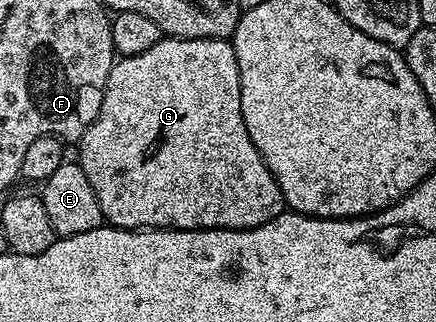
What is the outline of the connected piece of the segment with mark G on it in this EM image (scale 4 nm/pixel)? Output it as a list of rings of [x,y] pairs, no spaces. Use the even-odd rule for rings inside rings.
[[[164,38],[157,42],[157,46],[145,50],[145,54],[116,59],[103,91],[101,110],[97,114],[97,118],[85,130],[85,134],[78,140],[77,148],[79,148],[77,163],[85,170],[85,178],[89,178],[89,182],[93,182],[93,194],[97,194],[97,202],[101,202],[103,219],[112,228],[129,228],[132,230],[256,228],[273,218],[277,218],[285,210],[281,186],[277,186],[277,178],[273,178],[269,166],[265,166],[261,154],[257,154],[257,146],[253,146],[253,138],[249,138],[249,130],[245,130],[245,118],[241,114],[239,63],[237,62],[235,47],[231,45],[230,39],[181,40]]]

